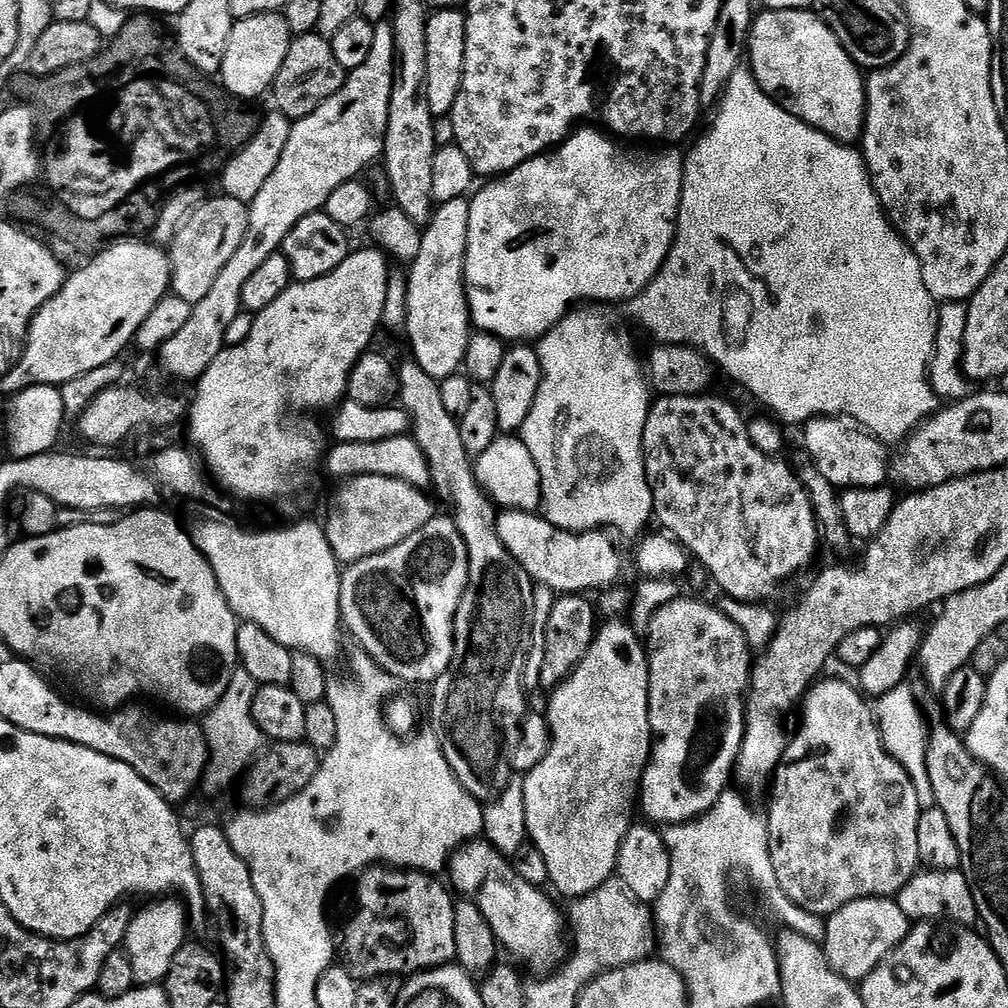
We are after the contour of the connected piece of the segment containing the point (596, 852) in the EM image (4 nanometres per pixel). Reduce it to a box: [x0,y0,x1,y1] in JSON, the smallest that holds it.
[524,618,654,898]

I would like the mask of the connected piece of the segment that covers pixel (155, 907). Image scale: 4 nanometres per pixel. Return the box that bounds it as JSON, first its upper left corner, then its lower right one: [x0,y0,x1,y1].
[122,898,190,986]

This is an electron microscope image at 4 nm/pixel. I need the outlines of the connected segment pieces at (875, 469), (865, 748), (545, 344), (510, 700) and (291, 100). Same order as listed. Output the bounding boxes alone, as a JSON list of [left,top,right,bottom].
[[805,416,890,490],[766,679,922,918],[518,310,654,537],[398,359,534,802],[270,32,346,122]]

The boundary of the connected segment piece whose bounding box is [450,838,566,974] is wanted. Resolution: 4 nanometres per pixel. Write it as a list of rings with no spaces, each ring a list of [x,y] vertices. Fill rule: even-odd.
[[[484,838],[457,848],[450,861],[451,887],[461,892],[465,901],[472,901],[482,912],[496,935],[499,947],[525,960],[536,974],[548,974],[566,959],[566,916],[556,909],[544,888],[530,886],[518,878],[509,857],[496,851]]]

